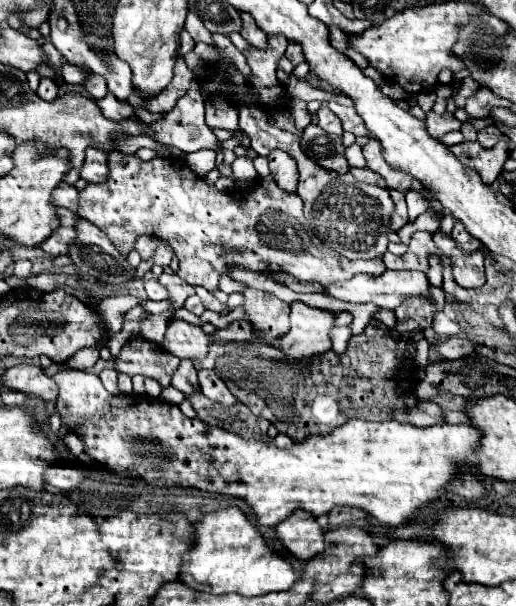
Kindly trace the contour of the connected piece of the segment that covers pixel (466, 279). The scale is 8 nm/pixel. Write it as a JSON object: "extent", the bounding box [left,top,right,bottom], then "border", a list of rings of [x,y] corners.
{"extent":[434,234,486,288],"border":[[[434,234],[434,244],[440,248],[440,252],[450,258],[452,264],[452,274],[454,280],[462,288],[480,288],[486,282],[484,274],[484,252],[474,252],[474,254],[464,254],[450,236]]]}

